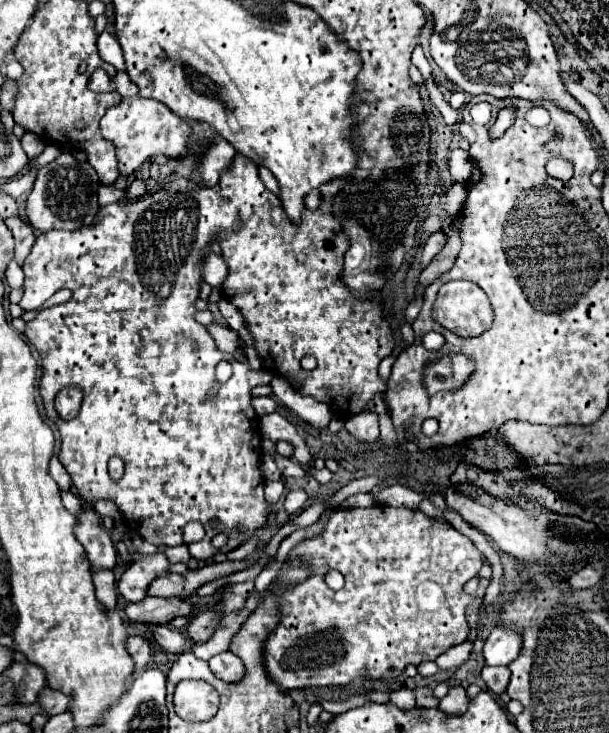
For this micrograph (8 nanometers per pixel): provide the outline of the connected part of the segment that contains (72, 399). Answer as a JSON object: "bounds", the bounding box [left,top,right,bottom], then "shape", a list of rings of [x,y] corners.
{"bounds":[55,386,83,420],"shape":[[[69,386],[63,388],[57,398],[55,398],[55,410],[63,420],[73,420],[79,410],[81,410],[81,402],[83,402],[83,392],[77,386]]]}

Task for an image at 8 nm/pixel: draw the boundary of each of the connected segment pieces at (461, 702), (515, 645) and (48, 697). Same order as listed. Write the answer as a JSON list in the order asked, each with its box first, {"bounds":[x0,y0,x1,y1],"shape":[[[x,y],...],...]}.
[{"bounds":[439,686,467,716],"shape":[[[453,686],[445,698],[439,700],[439,710],[449,714],[449,716],[455,716],[455,714],[463,714],[467,710],[467,694],[463,690],[463,686]]]},{"bounds":[483,626,523,666],"shape":[[[497,626],[485,640],[483,656],[489,666],[507,666],[511,664],[521,652],[523,636],[519,630],[509,626]]]},{"bounds":[39,688,73,716],"shape":[[[43,688],[43,692],[39,694],[39,704],[43,704],[43,708],[47,708],[47,712],[51,712],[55,716],[55,714],[61,714],[69,708],[71,698],[73,698],[71,694],[63,694],[59,690]]]}]

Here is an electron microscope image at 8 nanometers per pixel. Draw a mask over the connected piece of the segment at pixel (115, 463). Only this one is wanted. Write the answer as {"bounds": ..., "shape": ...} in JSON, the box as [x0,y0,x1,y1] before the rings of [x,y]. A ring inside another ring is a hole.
{"bounds":[108,457,125,480],"shape":[[[112,457],[108,462],[108,471],[112,480],[119,480],[125,470],[125,465],[123,461],[118,457]]]}

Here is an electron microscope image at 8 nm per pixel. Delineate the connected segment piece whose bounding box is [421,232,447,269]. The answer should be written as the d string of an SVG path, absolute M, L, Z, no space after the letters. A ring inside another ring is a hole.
M443 232L433 233L423 245L421 251L421 267L424 269L446 244L446 235Z

